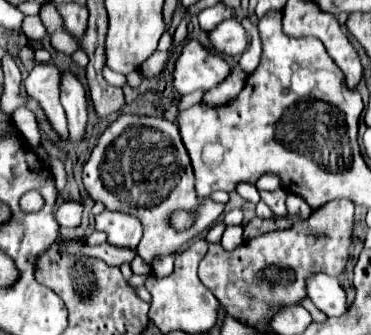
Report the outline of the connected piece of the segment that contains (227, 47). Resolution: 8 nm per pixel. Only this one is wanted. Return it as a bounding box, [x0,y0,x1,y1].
[209,18,249,56]

